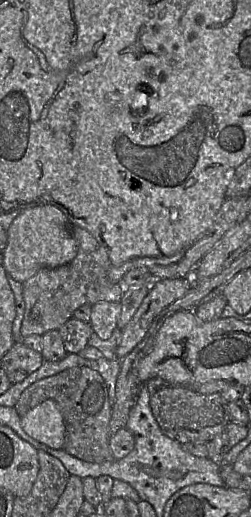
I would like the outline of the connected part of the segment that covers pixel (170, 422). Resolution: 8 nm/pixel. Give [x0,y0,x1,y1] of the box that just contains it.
[150,386,230,443]

